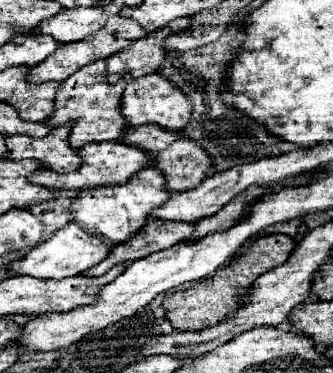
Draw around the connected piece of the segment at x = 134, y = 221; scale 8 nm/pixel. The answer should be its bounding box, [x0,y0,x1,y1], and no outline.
[72,167,170,247]

